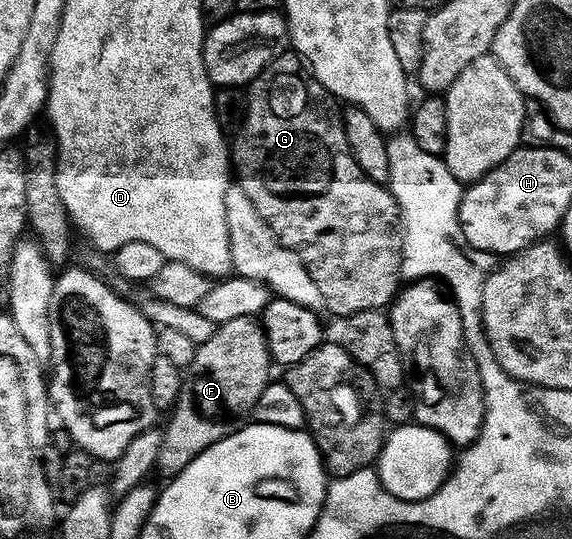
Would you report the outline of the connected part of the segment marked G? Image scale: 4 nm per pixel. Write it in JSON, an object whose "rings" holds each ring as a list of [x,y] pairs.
{"rings":[[[286,50],[273,58],[271,70],[261,73],[260,77],[248,85],[245,98],[245,117],[243,126],[238,128],[231,140],[231,168],[235,173],[236,183],[240,184],[243,194],[251,198],[251,206],[259,210],[259,218],[275,234],[275,238],[287,250],[291,250],[303,262],[307,274],[311,274],[311,282],[319,286],[319,294],[323,294],[328,311],[334,312],[340,318],[347,318],[363,310],[381,310],[393,303],[403,284],[401,274],[401,207],[397,205],[393,193],[384,184],[376,184],[368,180],[359,170],[359,162],[351,154],[347,146],[347,134],[341,121],[343,112],[338,101],[330,97],[312,72],[308,71],[300,56]]]}

